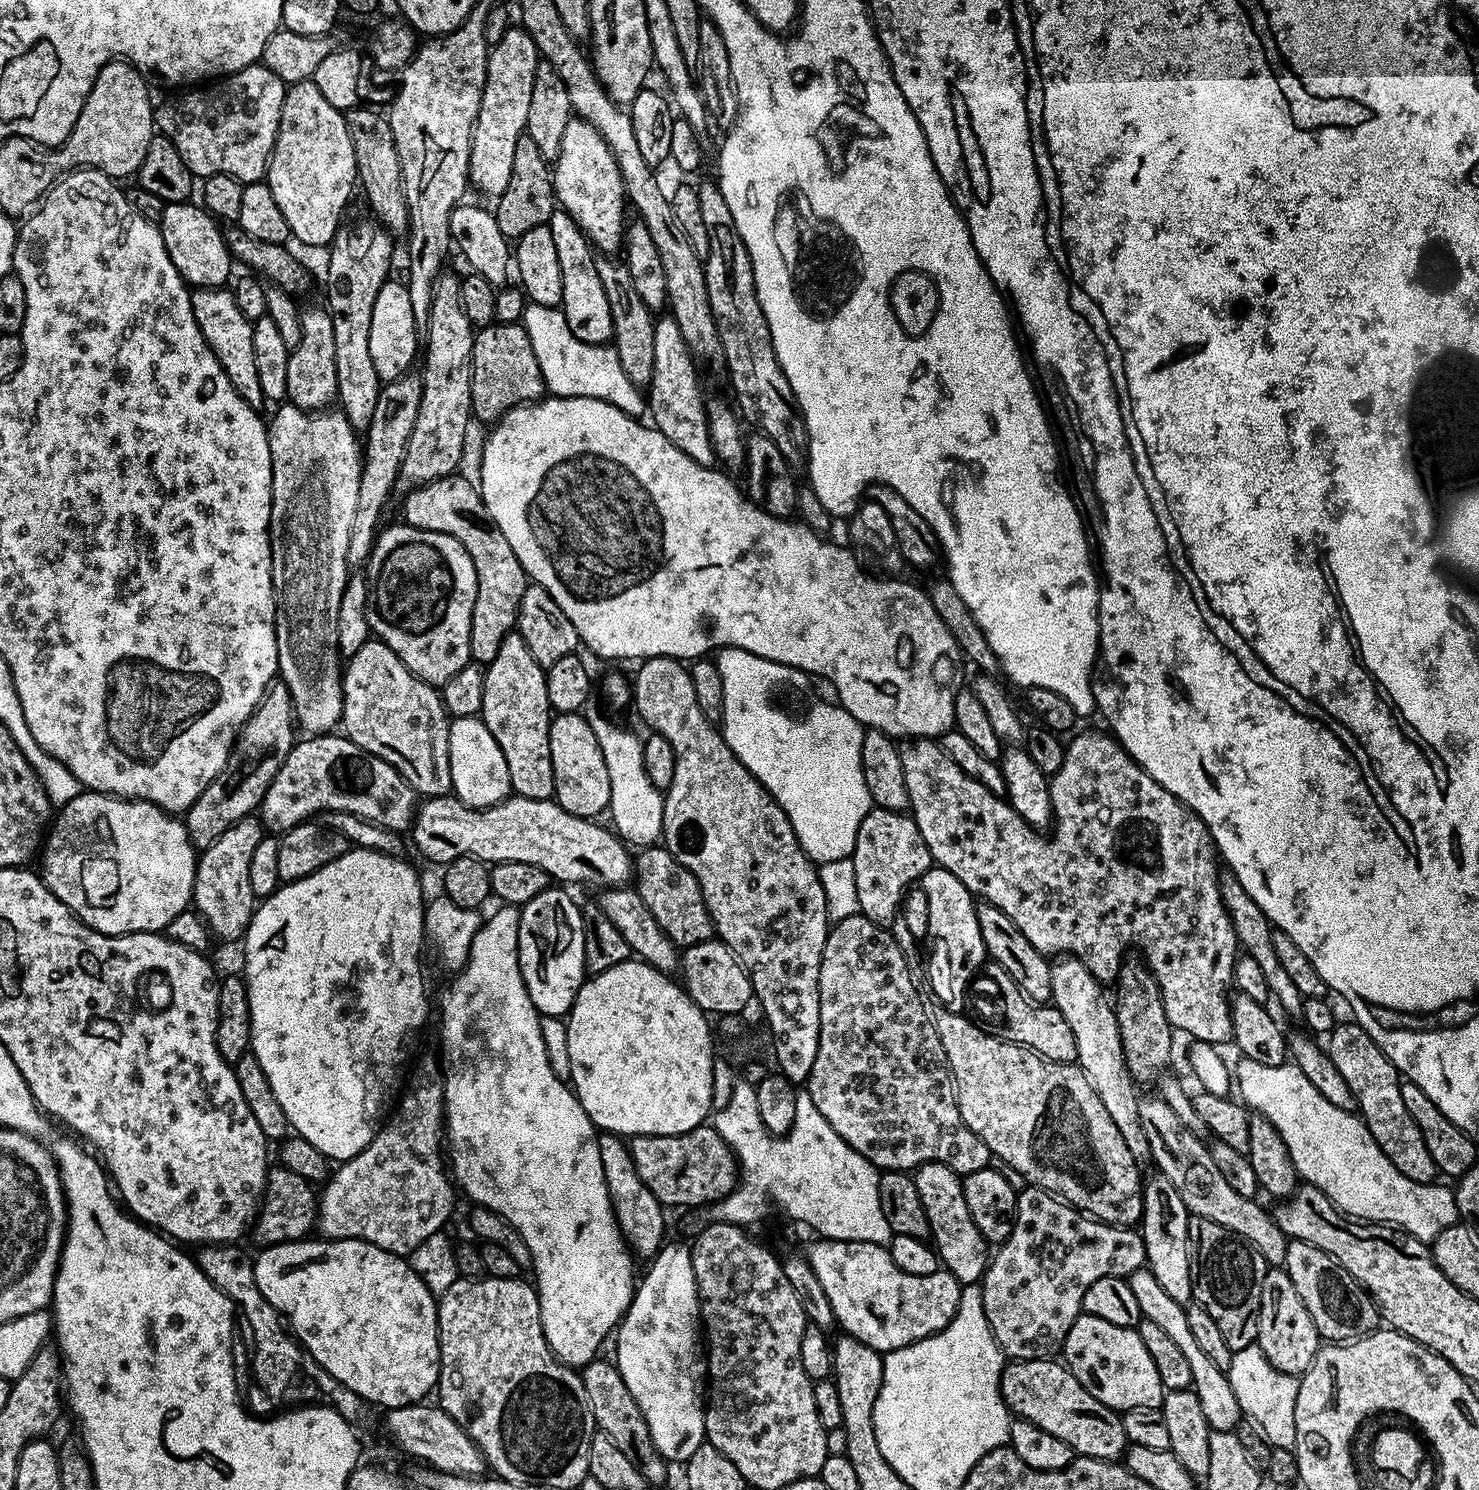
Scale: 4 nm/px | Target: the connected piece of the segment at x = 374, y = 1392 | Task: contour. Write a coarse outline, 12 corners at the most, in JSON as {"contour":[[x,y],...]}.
{"contour":[[305,1238],[258,1290],[384,1410],[440,1383],[437,1297],[405,1257]]}

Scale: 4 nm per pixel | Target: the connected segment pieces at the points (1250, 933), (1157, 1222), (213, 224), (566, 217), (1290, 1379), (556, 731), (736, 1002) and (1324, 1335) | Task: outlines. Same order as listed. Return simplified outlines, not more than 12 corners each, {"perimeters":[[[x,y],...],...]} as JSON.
{"perimeters":[[[1233,872],[1220,893],[1237,945],[1254,958],[1271,999],[1303,1021],[1306,997],[1287,976],[1274,925]],[[1170,1178],[1142,1184],[1138,1231],[1148,1271],[1192,1300],[1190,1213]],[[165,204],[166,254],[193,289],[223,288],[234,267],[216,217]],[[568,212],[547,222],[559,307],[587,344],[612,338],[597,257]],[[1259,1344],[1226,1369],[1241,1413],[1272,1448],[1293,1449],[1300,1381]],[[557,712],[548,733],[556,803],[607,813],[609,771],[587,715]],[[719,938],[683,949],[682,987],[705,1014],[753,1003],[748,971]],[[1289,1239],[1282,1267],[1321,1341],[1377,1331],[1372,1297],[1326,1250]]]}

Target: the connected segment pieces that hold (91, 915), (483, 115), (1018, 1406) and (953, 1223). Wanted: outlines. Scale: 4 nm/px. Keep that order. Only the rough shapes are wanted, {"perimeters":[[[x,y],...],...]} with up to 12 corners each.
{"perimeters":[[[149,800],[55,813],[44,885],[107,936],[189,911],[198,849]],[[509,27],[488,53],[468,179],[500,197],[541,62]],[[1005,1363],[1009,1413],[1076,1456],[1119,1461],[1121,1413],[1063,1363]],[[921,1164],[914,1179],[941,1265],[961,1285],[988,1269],[961,1177]]]}

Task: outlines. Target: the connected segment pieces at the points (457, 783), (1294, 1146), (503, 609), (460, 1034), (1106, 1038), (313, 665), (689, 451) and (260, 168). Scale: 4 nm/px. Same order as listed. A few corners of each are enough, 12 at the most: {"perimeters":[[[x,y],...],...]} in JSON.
{"perimeters":[[[480,716],[448,725],[452,792],[463,804],[513,795]],[[1234,1064],[1297,1177],[1341,1212],[1425,1242],[1456,1193],[1419,1184],[1296,1064]],[[443,476],[402,520],[450,534],[476,571],[470,654],[494,662],[530,581],[479,487]],[[500,906],[440,996],[450,1175],[597,1359],[638,1272]],[[1080,960],[1052,964],[1051,1003],[1076,1064],[1137,1162],[1141,1099],[1115,1007]],[[339,410],[267,421],[278,676],[344,715],[338,605],[362,444]],[[670,314],[654,326],[651,423],[717,463],[697,361]],[[257,62],[154,108],[193,177],[265,179],[285,91]]]}

